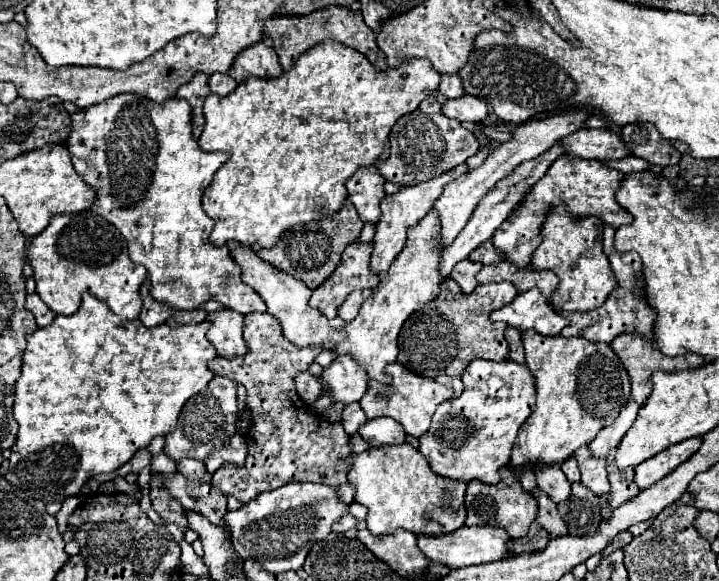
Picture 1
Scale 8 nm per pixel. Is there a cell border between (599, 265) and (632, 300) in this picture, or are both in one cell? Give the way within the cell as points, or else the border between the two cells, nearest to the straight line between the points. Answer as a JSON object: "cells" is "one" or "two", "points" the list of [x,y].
{"cells":"two","points":[[606,301],[610,293],[618,288],[619,283],[603,246]]}

